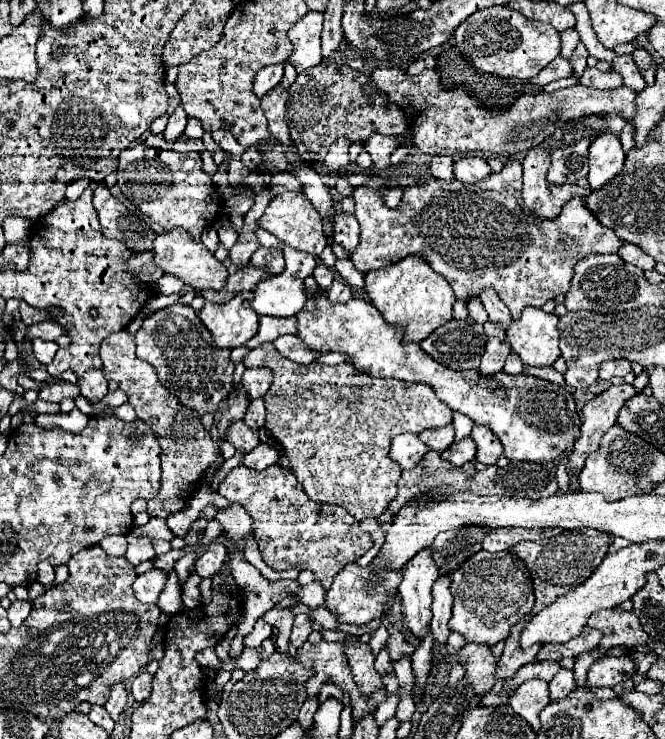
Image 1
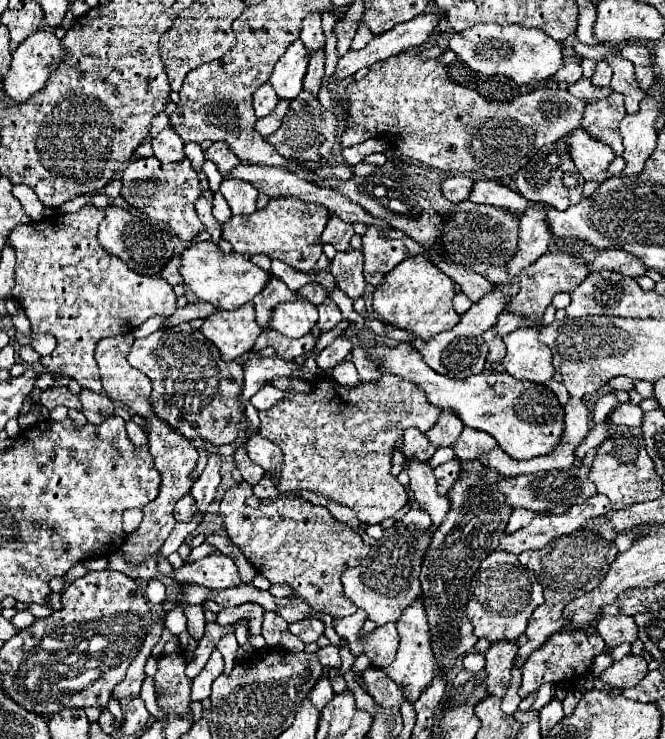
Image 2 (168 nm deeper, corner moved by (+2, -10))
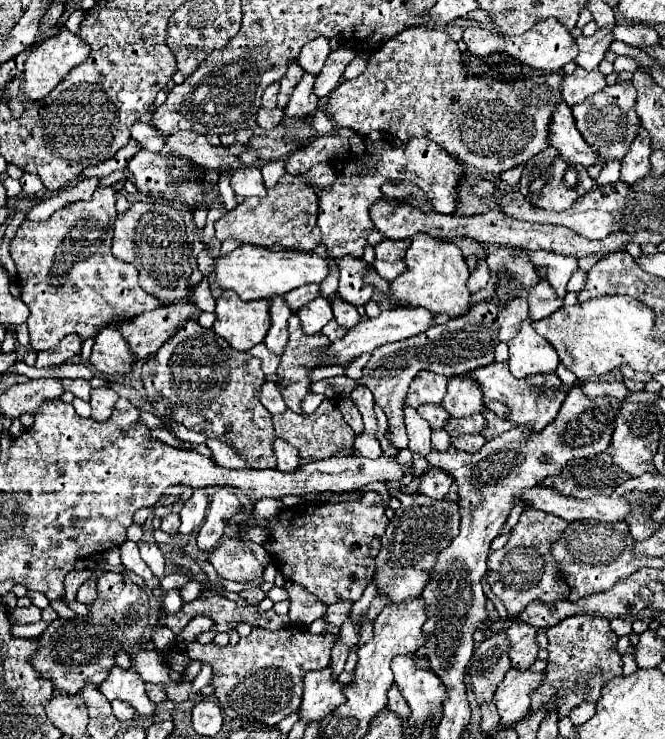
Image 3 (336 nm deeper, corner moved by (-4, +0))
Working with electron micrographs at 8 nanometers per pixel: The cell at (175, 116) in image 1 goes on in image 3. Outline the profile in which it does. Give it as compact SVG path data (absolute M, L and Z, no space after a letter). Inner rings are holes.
M136 122L132 126L132 138L138 140L140 146L150 152L160 152L166 144L166 134L156 130L152 124L144 124L144 122Z

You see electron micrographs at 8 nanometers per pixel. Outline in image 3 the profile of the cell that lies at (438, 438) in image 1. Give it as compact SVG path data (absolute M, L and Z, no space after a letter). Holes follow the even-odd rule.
M456 376L448 380L448 394L442 400L442 408L452 418L468 418L472 414L478 414L484 410L480 388L472 384L470 380L464 380L464 376Z

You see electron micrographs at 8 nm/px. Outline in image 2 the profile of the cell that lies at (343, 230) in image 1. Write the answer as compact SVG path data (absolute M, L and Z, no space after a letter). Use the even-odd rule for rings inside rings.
M356 250L338 252L330 264L330 272L336 286L352 300L360 298L366 290L366 280L362 274L362 254Z

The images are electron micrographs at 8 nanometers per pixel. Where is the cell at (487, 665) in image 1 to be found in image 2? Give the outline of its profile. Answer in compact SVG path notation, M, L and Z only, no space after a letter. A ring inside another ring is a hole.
M494 642L486 652L486 674L488 674L488 692L502 698L510 686L514 658L518 646L514 642Z

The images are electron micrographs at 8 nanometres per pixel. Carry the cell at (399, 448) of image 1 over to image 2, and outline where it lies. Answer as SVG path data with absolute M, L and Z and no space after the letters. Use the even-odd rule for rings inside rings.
M408 428L404 432L404 454L406 458L412 458L416 456L418 460L430 460L432 454L438 450L438 446L430 446L430 440L426 438L426 434L422 434L420 430L414 430L414 428Z

